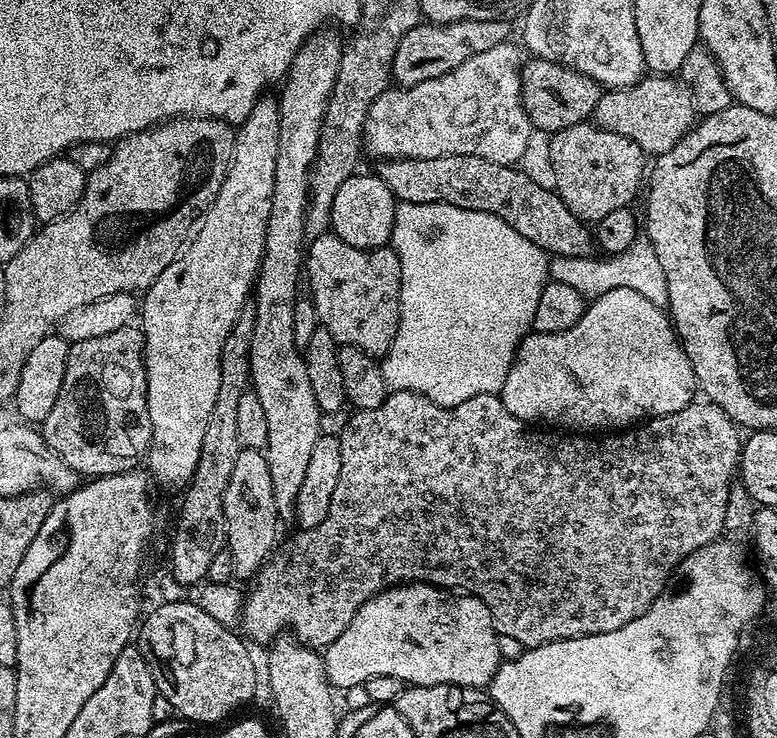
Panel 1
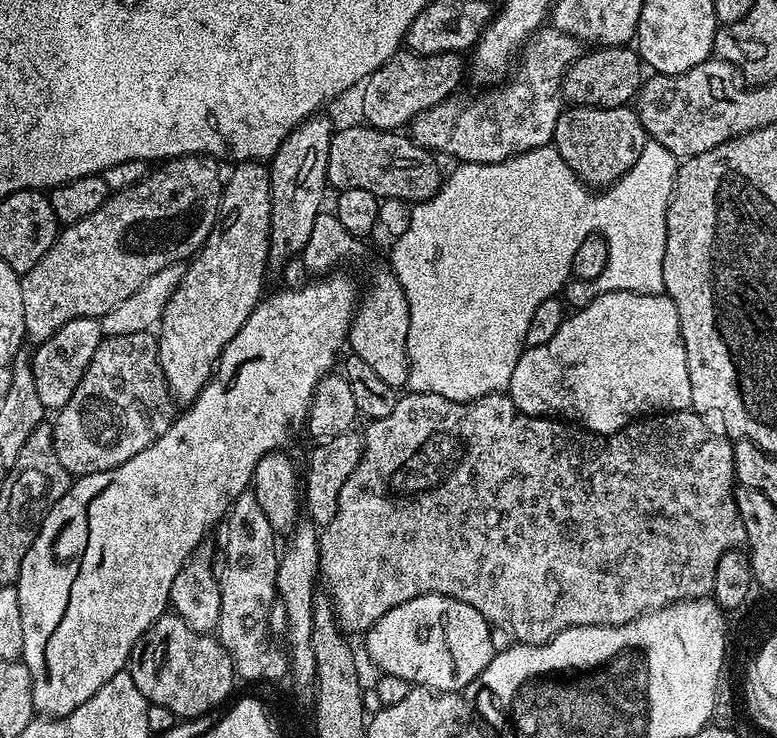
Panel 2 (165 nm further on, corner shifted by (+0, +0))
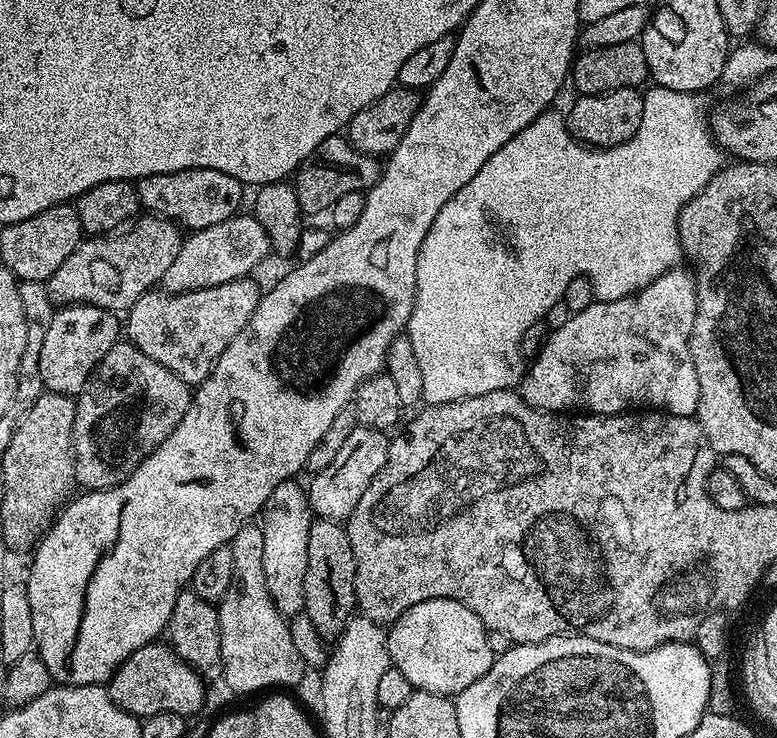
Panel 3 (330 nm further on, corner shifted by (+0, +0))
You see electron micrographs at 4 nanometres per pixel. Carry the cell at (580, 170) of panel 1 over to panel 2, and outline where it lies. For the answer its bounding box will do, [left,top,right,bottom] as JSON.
[551,104,648,190]

